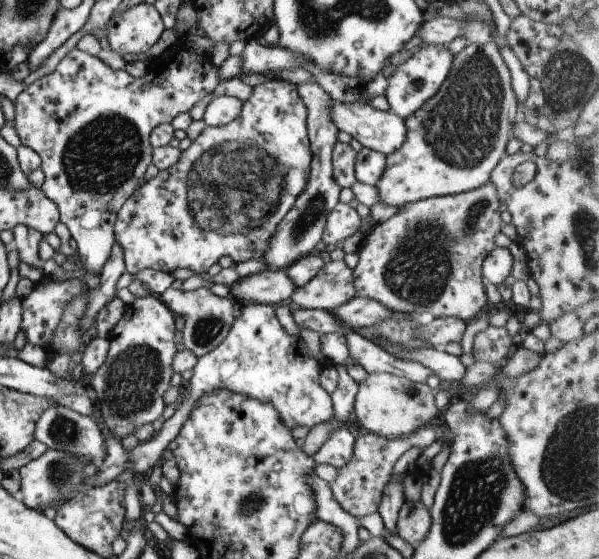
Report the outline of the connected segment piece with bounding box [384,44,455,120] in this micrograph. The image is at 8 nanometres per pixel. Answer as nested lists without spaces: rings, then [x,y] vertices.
[[[430,44],[416,50],[404,64],[398,65],[398,68],[392,72],[392,76],[387,79],[388,87],[384,94],[391,106],[391,112],[406,120],[408,116],[412,116],[422,108],[449,77],[454,57],[448,50],[448,45]]]

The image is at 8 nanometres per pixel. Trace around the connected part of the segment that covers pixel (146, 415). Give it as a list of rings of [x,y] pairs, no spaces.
[[[156,295],[136,297],[126,304],[124,314],[109,332],[110,348],[106,360],[98,372],[88,380],[99,395],[93,402],[93,417],[104,438],[118,438],[120,441],[134,434],[140,426],[158,420],[164,412],[164,392],[171,387],[170,378],[174,373],[172,360],[176,354],[179,333],[174,327],[173,312]]]

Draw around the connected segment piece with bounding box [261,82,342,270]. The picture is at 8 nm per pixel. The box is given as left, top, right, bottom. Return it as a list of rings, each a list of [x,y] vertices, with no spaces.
[[[320,83],[297,84],[297,90],[306,106],[306,110],[308,110],[307,129],[312,151],[310,176],[308,177],[308,186],[298,196],[298,200],[290,209],[290,212],[282,218],[274,236],[270,238],[270,244],[268,244],[266,252],[261,256],[264,258],[264,264],[266,264],[268,270],[286,269],[302,256],[312,254],[316,244],[322,240],[326,226],[326,216],[338,204],[340,192],[342,192],[342,188],[334,180],[334,168],[332,166],[333,148],[338,140],[339,133],[338,128],[334,126],[334,122],[328,118],[332,98],[326,92],[326,89],[320,86]]]

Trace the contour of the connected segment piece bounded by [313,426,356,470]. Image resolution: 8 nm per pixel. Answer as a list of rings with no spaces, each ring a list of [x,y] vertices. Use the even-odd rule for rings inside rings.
[[[346,426],[334,430],[324,446],[313,456],[314,462],[318,465],[330,465],[340,470],[352,460],[355,441]]]

